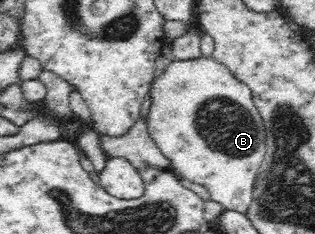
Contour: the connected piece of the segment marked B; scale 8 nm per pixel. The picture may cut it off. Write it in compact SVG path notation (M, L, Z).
M211 57L188 60L175 59L156 78L150 89L151 106L147 115L148 132L156 146L171 162L170 169L182 179L204 186L226 210L234 210L247 216L253 200L253 188L258 168L264 160L264 126L262 118L252 102L252 94L218 61Z

